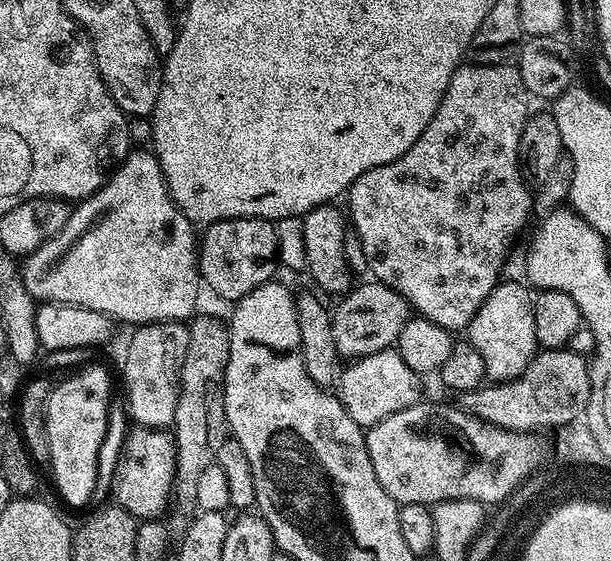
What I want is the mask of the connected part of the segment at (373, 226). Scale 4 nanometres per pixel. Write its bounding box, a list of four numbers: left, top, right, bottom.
[345,64,533,331]

